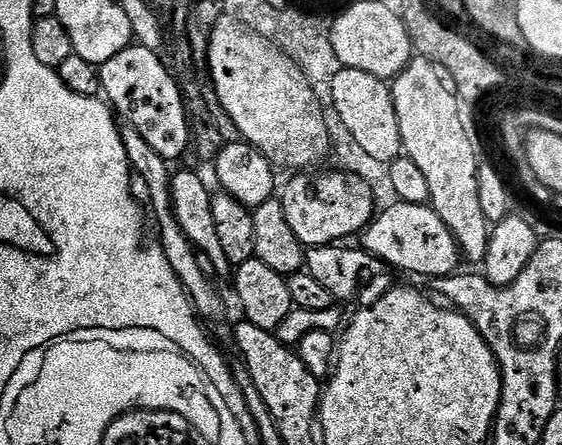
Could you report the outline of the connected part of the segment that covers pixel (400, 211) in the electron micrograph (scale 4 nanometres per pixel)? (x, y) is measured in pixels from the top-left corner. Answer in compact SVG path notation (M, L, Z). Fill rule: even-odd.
M400 200L393 201L392 206L387 206L376 213L372 223L366 230L362 231L362 249L374 258L380 258L386 262L388 267L404 270L407 274L420 274L425 280L434 278L449 277L460 269L461 255L455 237L449 232L445 220L437 216L437 212L431 209L430 205L419 205L417 203L405 203Z

